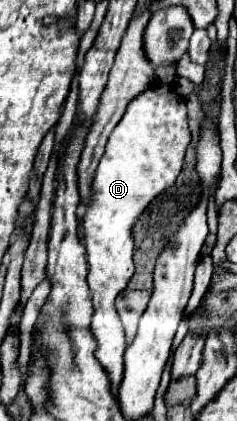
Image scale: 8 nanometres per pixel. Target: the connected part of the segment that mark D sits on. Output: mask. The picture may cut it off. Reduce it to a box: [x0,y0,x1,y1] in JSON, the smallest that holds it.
[82,86,192,394]

